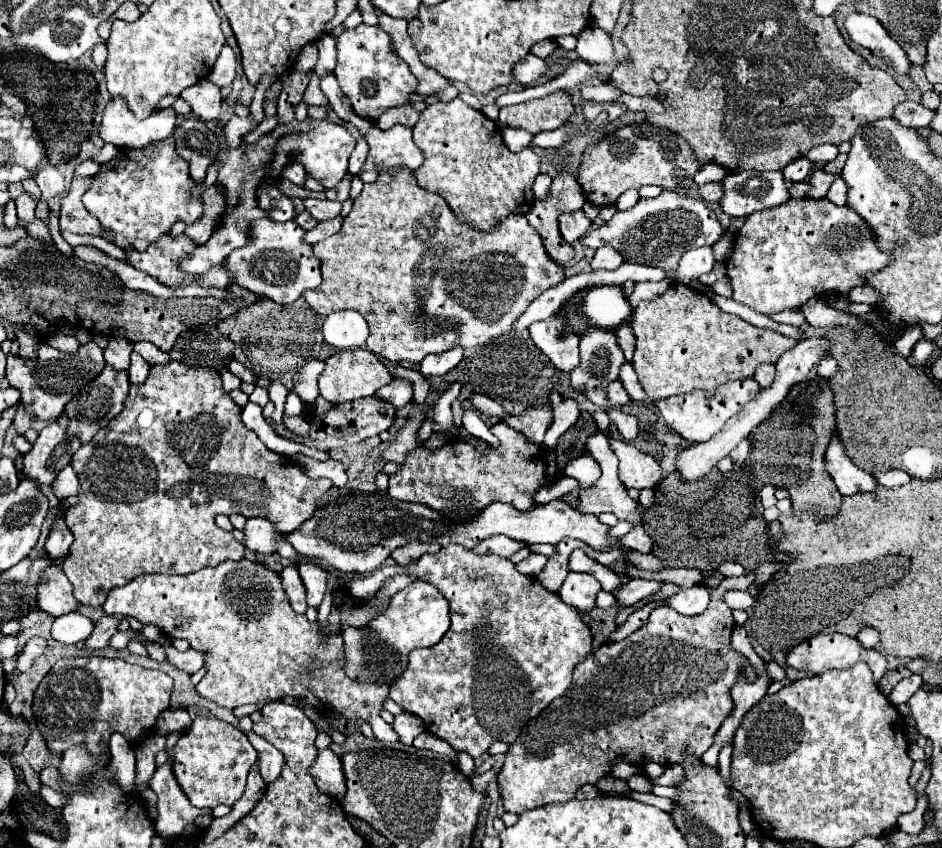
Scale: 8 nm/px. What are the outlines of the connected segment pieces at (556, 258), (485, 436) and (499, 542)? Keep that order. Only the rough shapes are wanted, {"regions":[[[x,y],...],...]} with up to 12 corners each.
{"regions":[[[561,172],[549,194],[527,212],[553,262],[567,266],[575,250],[559,232],[559,216],[579,210],[585,194]],[[467,410],[462,427],[494,448],[498,439],[480,419],[479,413]],[[505,536],[481,540],[473,548],[475,554],[497,554],[509,558],[525,542],[513,542]]]}

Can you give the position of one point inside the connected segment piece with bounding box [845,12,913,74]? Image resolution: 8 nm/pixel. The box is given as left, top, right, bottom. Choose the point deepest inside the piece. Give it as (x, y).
(866, 31)

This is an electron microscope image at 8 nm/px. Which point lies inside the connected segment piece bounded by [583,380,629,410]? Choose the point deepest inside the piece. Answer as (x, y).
(613, 396)

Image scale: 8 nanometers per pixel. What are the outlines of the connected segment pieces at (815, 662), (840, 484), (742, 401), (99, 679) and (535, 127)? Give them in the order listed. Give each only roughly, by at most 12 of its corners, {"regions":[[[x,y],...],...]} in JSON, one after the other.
{"regions":[[[819,634],[795,646],[787,664],[809,674],[865,662],[875,682],[885,654],[845,634]],[[837,436],[825,462],[843,496],[877,490],[877,480],[851,462]],[[753,378],[651,402],[689,442],[707,442],[761,388]],[[97,656],[63,658],[33,716],[51,754],[129,744],[169,708],[173,680]],[[545,98],[499,110],[499,126],[536,135],[573,114],[571,98]]]}

